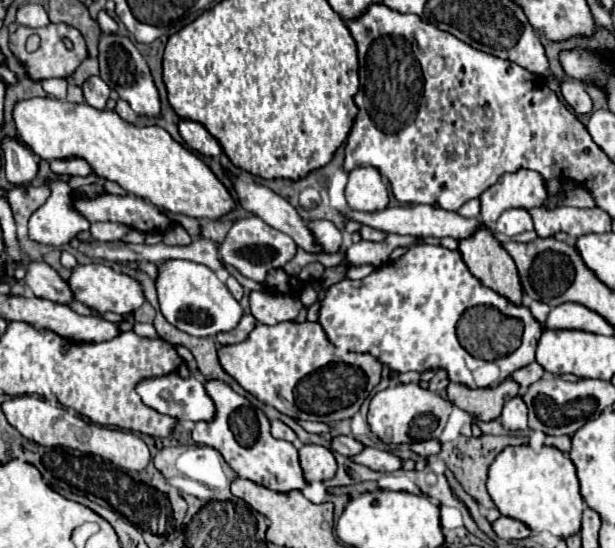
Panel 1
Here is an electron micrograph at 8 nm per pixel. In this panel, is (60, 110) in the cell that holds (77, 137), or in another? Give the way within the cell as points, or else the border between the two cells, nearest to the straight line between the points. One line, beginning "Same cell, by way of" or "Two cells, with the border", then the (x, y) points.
Same cell, by way of (71, 121)

